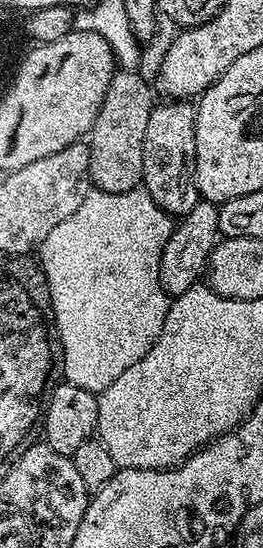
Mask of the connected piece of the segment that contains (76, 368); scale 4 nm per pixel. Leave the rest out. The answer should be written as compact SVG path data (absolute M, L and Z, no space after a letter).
M140 187L124 193L106 193L100 189L92 188L85 203L81 203L81 207L77 207L77 211L73 211L73 215L69 215L69 219L65 219L65 223L57 223L57 227L53 227L53 231L49 231L49 235L43 240L41 246L41 254L43 253L41 264L43 274L46 275L49 283L51 306L55 312L55 326L59 332L59 340L63 344L62 376L65 378L66 384L76 385L96 395L101 394L107 390L109 383L116 381L120 375L125 375L125 371L129 371L129 367L133 367L133 363L141 360L145 351L149 351L149 347L153 347L153 343L157 343L157 339L161 335L161 327L165 327L165 315L169 304L169 294L159 286L161 251L165 251L165 243L169 243L172 228L171 214L161 207L157 207L157 203L153 203L153 199L148 195L146 189Z

